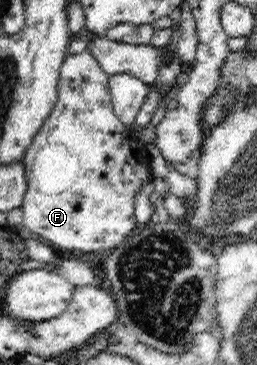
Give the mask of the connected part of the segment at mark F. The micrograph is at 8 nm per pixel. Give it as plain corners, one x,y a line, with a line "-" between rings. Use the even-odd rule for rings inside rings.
85,49
81,53
68,54
63,60
60,67
60,76
58,81
58,101
51,113
47,115
47,119
43,121
43,125
37,129
37,135
31,142
31,145
26,149
24,155
24,166
26,169
26,176
28,181
27,191
23,196
23,203
20,208
23,210
23,223
25,227
37,233
37,235
47,239
56,247
56,249
63,249
64,251
109,251
113,247
117,247
127,235
133,233
133,229
137,227
137,220
133,213
133,203
135,203
135,193
139,193
139,189
149,182
151,174
149,174
149,152
147,147
137,138
133,127
126,126
115,115
111,97
109,93
110,75
107,75
97,58
91,53
90,49

